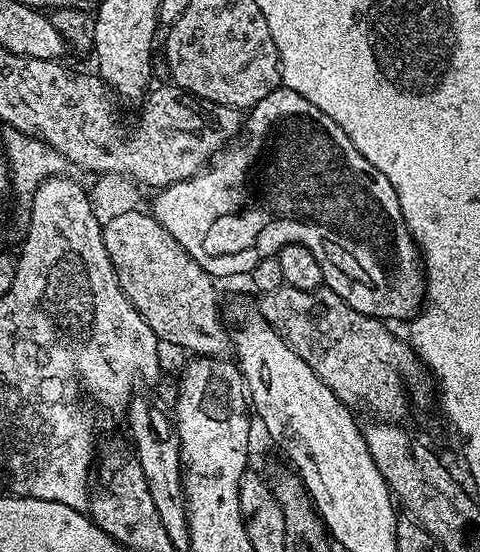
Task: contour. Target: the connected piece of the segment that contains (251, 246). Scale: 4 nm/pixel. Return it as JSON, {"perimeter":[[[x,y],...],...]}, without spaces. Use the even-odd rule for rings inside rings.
{"perimeter":[[[284,86],[277,87],[271,94],[267,94],[267,98],[263,98],[263,102],[248,109],[243,120],[243,128],[246,133],[249,131],[249,137],[242,144],[233,142],[222,147],[211,163],[200,172],[196,172],[183,182],[175,182],[160,189],[154,195],[157,197],[153,200],[151,215],[160,222],[163,230],[167,230],[167,234],[171,234],[171,238],[175,238],[175,242],[179,242],[179,246],[183,246],[183,250],[187,250],[187,254],[191,254],[191,258],[199,262],[202,270],[214,278],[241,276],[244,272],[245,275],[252,273],[253,267],[259,261],[268,256],[276,256],[283,246],[302,244],[307,246],[307,250],[311,250],[311,254],[315,254],[315,259],[319,261],[325,279],[324,287],[339,294],[339,298],[343,298],[343,302],[347,302],[351,310],[364,316],[375,316],[378,320],[386,322],[394,322],[393,320],[405,322],[416,316],[425,303],[425,269],[421,250],[413,241],[411,230],[407,230],[407,222],[403,222],[403,210],[399,210],[399,194],[395,194],[395,186],[391,186],[386,176],[379,174],[379,170],[375,170],[375,166],[371,166],[371,162],[367,162],[367,158],[363,158],[363,154],[355,150],[351,138],[347,138],[345,131],[331,118],[327,118],[327,114],[323,114],[319,106],[311,106],[311,102],[303,98],[303,94],[295,94],[295,90]]]}

